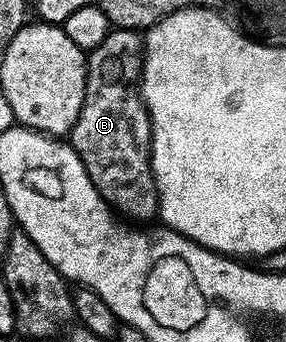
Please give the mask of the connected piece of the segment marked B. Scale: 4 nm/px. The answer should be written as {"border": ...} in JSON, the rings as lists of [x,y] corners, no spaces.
{"border":[[[111,29],[104,44],[89,51],[86,59],[86,91],[80,116],[71,128],[68,141],[80,156],[92,184],[100,196],[119,215],[127,219],[139,218],[139,223],[146,224],[150,217],[159,213],[158,185],[154,183],[154,173],[150,167],[150,114],[142,103],[140,93],[140,75],[144,57],[144,42],[137,30]]]}

